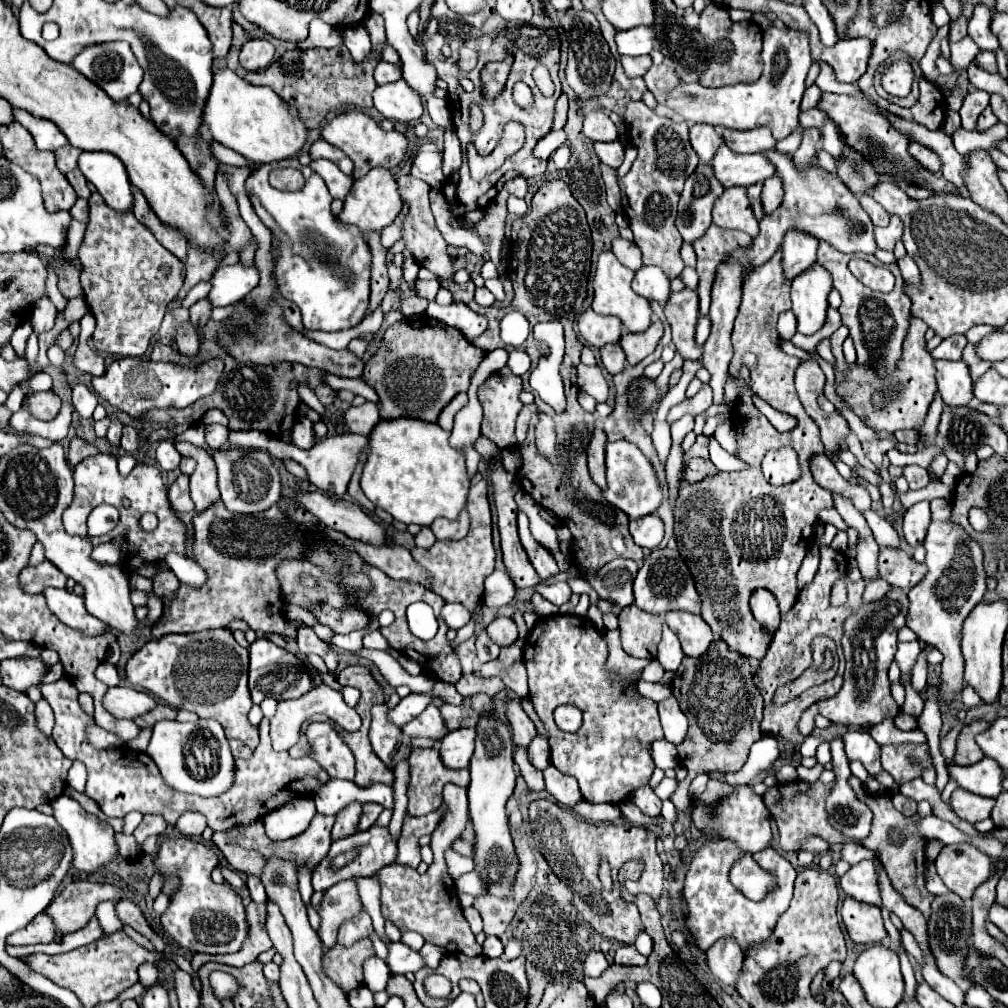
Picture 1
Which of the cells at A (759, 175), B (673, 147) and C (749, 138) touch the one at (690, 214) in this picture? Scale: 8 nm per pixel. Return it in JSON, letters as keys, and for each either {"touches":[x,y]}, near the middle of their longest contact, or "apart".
{"A":{"touches":[715,176]},"B":{"touches":[685,182]},"C":"apart"}

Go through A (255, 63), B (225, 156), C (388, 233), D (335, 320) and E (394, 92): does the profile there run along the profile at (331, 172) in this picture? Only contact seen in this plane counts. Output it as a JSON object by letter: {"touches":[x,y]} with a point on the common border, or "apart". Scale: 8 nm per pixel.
{"A":"apart","B":"apart","C":"apart","D":{"touches":[323,180]},"E":"apart"}

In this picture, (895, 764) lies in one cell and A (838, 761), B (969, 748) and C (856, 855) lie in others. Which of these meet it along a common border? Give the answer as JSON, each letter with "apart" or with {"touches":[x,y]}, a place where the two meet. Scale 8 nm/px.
{"A":"apart","B":"apart","C":"apart"}

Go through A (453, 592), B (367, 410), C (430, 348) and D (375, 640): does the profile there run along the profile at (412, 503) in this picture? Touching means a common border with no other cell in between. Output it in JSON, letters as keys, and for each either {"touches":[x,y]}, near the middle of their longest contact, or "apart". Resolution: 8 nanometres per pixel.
{"A":{"touches":[468,493]},"B":{"touches":[373,426]},"C":{"touches":[409,417]},"D":"apart"}

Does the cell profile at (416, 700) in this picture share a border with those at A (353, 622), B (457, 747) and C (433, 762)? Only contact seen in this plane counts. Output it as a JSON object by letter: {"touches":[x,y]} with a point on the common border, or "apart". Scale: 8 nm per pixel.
{"A":"apart","B":"apart","C":"apart"}

